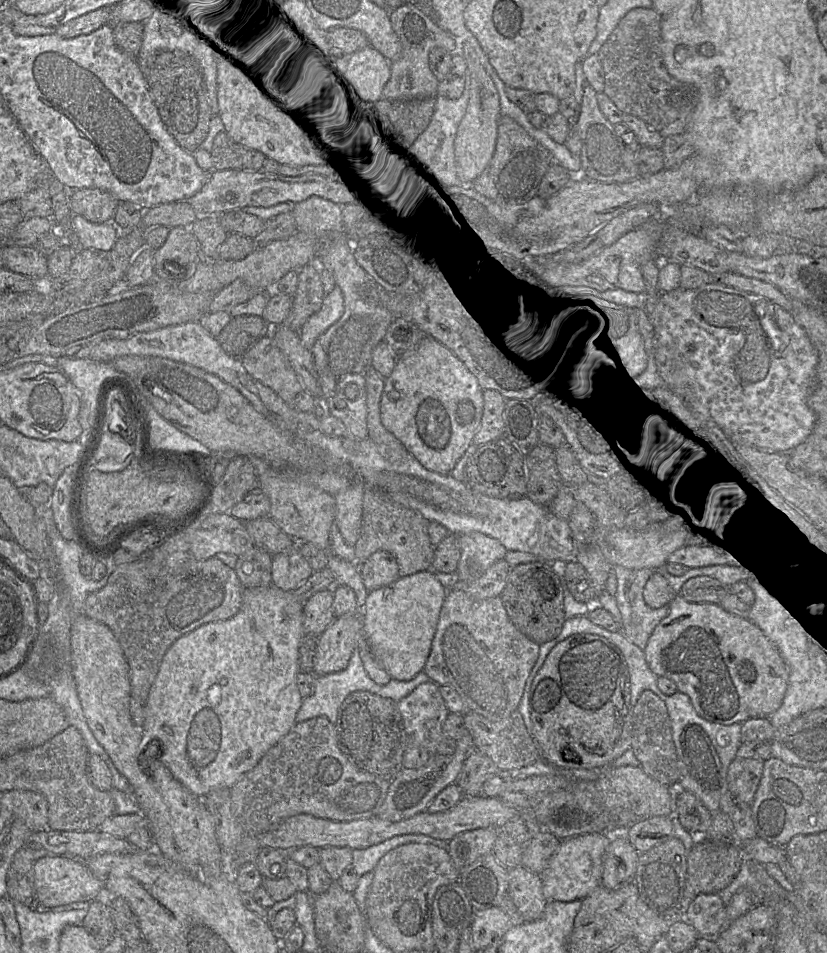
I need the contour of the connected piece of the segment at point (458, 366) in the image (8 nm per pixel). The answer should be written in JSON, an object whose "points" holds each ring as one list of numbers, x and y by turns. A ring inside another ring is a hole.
{"points":[[425,335,412,351,398,357,392,373,385,378,380,401,381,421,425,468,448,474,472,443,484,409,483,389,466,365,445,345]]}

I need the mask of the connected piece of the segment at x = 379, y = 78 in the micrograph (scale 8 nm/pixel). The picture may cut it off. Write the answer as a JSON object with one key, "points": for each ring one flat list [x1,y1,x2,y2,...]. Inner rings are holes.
{"points":[[365,49,343,60,339,83,357,105,373,107,380,100,381,88,388,79,388,64,372,49]]}

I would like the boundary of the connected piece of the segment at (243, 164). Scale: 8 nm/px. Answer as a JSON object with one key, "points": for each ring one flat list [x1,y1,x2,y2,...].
{"points":[[225,130,216,135,211,155,214,170,260,171,267,158,262,152,235,142]]}

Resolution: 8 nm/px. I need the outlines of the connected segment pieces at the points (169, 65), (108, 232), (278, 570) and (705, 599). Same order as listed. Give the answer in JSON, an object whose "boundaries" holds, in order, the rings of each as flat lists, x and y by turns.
{"boundaries":[[[156,50,147,56,138,56,137,63,167,131,180,147,194,153,206,139,213,116,198,62,182,52]],[[73,215,70,228,77,237,80,248,108,252,117,240,115,227,110,221,92,223,80,215]],[[294,541,294,547,287,552,279,553,273,556,272,560,272,569,271,569,271,576,272,576,272,584,284,591,293,591,294,589,298,588,300,585,302,585,312,574,314,573,313,569,310,567,309,563,306,561,306,559,299,553,297,548,295,547,295,541]],[[695,576,687,580,680,591,680,595,692,603,719,604,729,592,729,587,719,580,707,576]]]}

